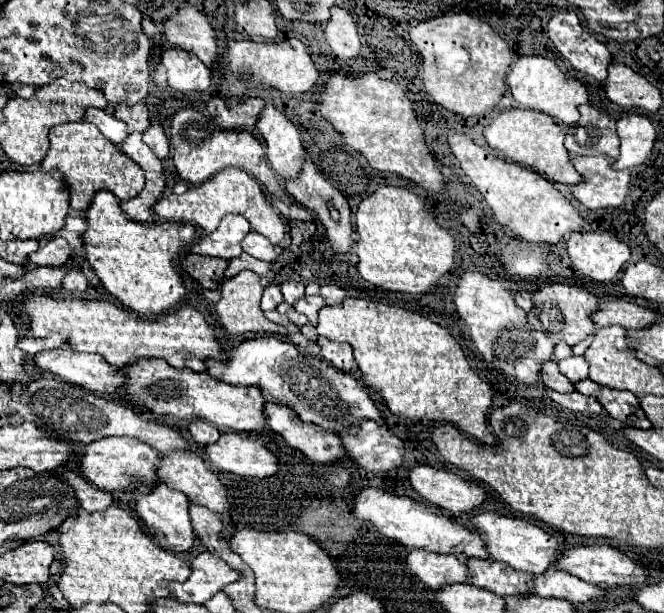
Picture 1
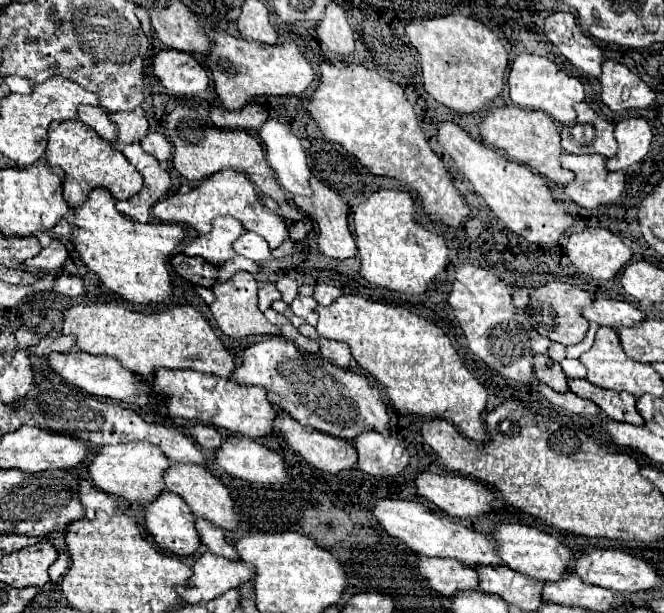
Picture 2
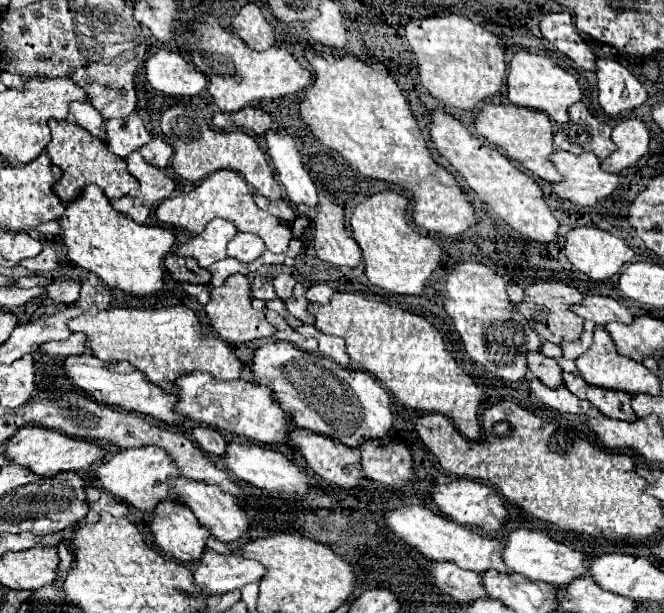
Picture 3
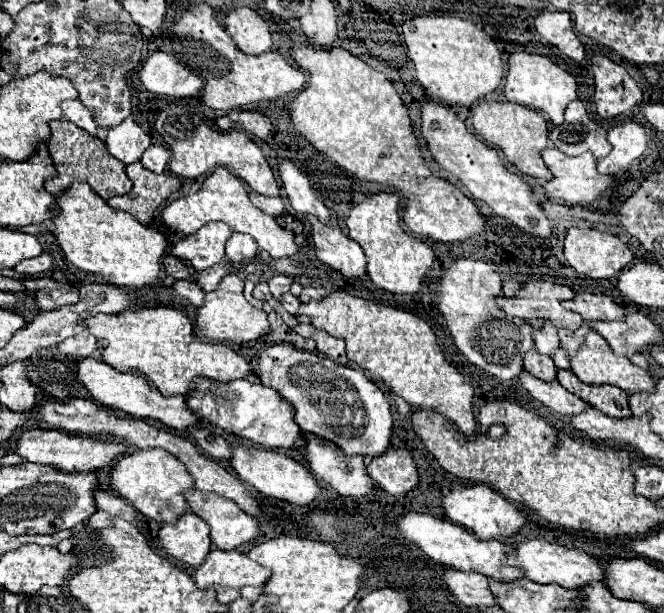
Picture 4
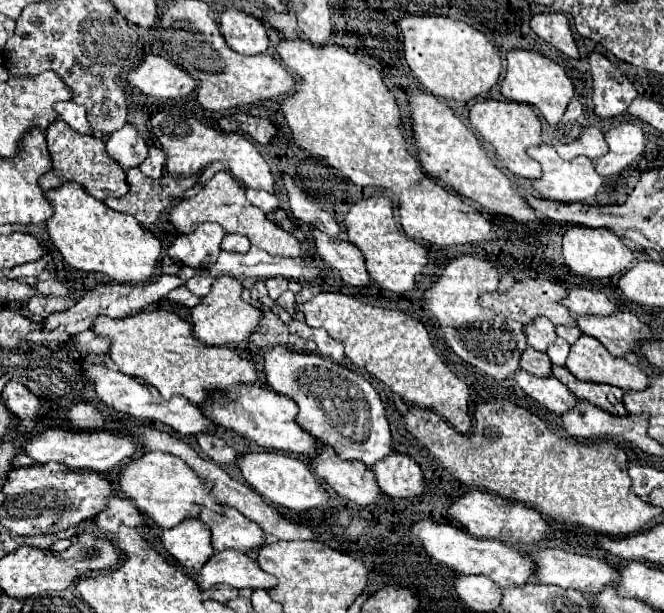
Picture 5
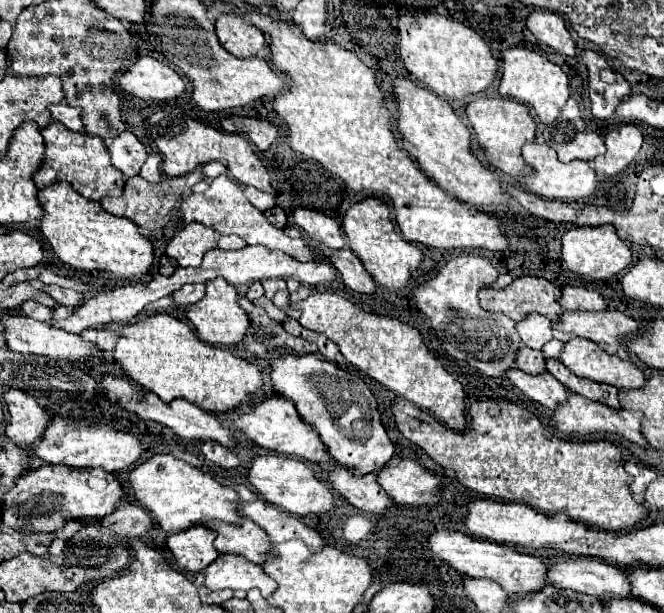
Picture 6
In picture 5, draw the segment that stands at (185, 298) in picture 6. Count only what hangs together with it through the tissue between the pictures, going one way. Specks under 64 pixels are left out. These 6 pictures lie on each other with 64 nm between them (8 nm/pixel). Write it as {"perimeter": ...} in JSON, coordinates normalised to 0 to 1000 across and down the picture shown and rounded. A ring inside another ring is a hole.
{"perimeter":[[[304,444],[304,447],[298,447],[298,450],[292,450],[292,454],[286,454],[277,467],[292,480],[292,483],[298,483],[298,486],[307,486],[310,480],[313,480],[313,473],[316,473],[316,467],[319,467],[319,460],[322,460],[322,454],[313,447],[313,444]]]}

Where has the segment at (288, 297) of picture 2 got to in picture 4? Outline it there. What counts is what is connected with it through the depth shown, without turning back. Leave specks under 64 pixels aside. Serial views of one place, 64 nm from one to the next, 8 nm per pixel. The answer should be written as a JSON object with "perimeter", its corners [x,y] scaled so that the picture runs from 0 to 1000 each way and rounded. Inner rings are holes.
{"perimeter":[[[419,447],[419,450],[410,450],[404,457],[404,470],[407,470],[407,480],[413,486],[425,486],[425,480],[431,480],[437,473],[437,463],[443,460],[443,454],[437,450],[428,450],[428,447]]]}

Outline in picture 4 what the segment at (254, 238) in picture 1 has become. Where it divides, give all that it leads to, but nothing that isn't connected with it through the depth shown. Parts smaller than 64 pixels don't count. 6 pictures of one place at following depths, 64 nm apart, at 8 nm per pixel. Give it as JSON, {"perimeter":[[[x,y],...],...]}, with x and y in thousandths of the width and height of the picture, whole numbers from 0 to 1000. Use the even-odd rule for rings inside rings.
{"perimeter":[[[349,382],[340,395],[340,418],[352,427],[373,424],[389,411],[389,398],[373,382]]]}

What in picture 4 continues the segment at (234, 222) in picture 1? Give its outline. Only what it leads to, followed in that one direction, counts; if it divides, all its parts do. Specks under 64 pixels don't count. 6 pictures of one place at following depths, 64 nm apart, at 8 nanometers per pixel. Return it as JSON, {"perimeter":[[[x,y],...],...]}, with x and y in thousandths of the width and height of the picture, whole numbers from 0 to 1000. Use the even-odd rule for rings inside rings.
{"perimeter":[[[313,362],[295,382],[286,382],[265,395],[256,408],[259,418],[283,424],[295,444],[304,444],[337,421],[337,398],[349,385],[349,375],[337,362]]]}

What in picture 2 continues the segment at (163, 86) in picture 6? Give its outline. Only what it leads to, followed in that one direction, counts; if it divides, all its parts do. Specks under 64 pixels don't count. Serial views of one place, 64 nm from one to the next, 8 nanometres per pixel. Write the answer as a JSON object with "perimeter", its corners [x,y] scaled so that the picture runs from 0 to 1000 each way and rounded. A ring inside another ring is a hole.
{"perimeter":[[[244,82],[229,98],[229,124],[262,157],[292,157],[313,144],[313,117],[286,91],[268,82]]]}

